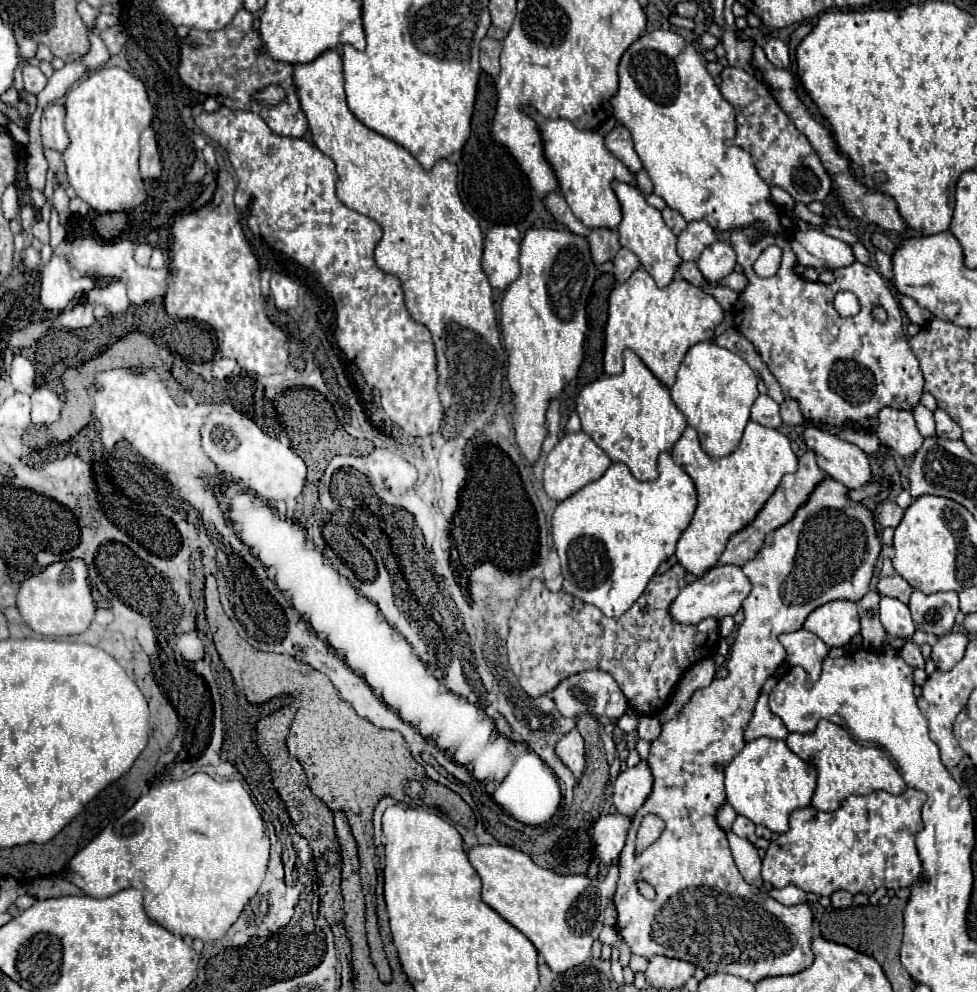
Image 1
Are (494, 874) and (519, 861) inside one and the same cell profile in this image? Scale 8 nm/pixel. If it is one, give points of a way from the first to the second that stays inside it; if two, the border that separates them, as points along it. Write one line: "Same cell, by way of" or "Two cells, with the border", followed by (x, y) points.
Same cell, by way of (501, 879)

